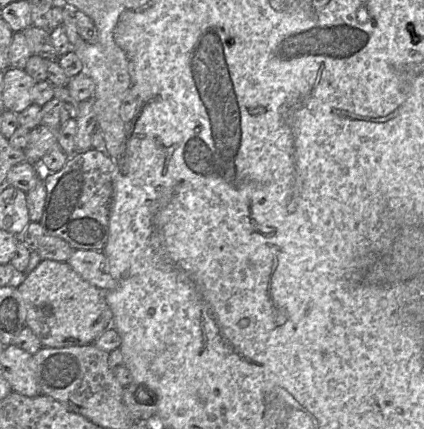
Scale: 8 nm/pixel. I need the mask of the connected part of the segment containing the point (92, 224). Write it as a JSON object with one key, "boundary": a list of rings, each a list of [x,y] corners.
{"boundary":[[[92,148],[86,152],[69,156],[67,163],[57,172],[47,173],[43,169],[39,169],[40,179],[44,180],[46,187],[45,205],[39,221],[45,235],[62,238],[73,250],[103,251],[108,239],[114,167],[115,162],[107,153]]]}

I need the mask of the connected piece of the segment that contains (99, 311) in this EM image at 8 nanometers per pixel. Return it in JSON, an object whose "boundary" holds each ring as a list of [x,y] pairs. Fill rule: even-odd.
{"boundary":[[[41,260],[30,273],[19,276],[22,277],[17,280],[17,289],[26,309],[26,326],[34,332],[43,347],[85,346],[112,326],[113,313],[107,304],[105,292],[84,280],[67,262]]]}

